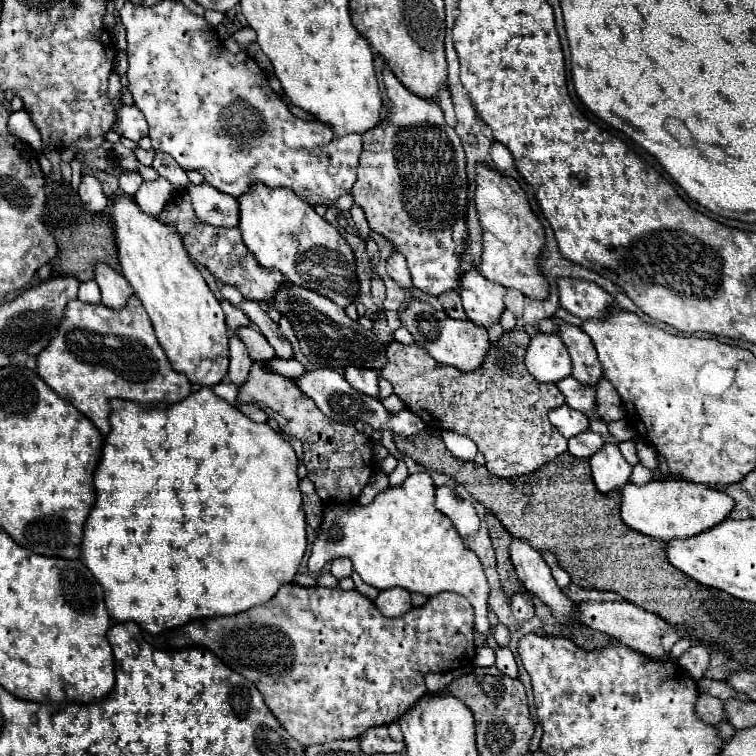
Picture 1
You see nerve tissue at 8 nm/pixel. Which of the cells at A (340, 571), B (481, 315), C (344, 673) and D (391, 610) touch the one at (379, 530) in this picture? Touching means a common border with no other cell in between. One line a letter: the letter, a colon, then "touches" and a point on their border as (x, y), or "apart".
A: touches (345, 557)
B: apart
C: touches (464, 597)
D: touches (397, 586)

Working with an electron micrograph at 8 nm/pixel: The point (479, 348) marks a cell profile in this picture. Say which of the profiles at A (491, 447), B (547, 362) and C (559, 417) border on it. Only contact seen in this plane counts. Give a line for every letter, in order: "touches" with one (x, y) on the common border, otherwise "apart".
A: touches (448, 364)
B: apart
C: apart

